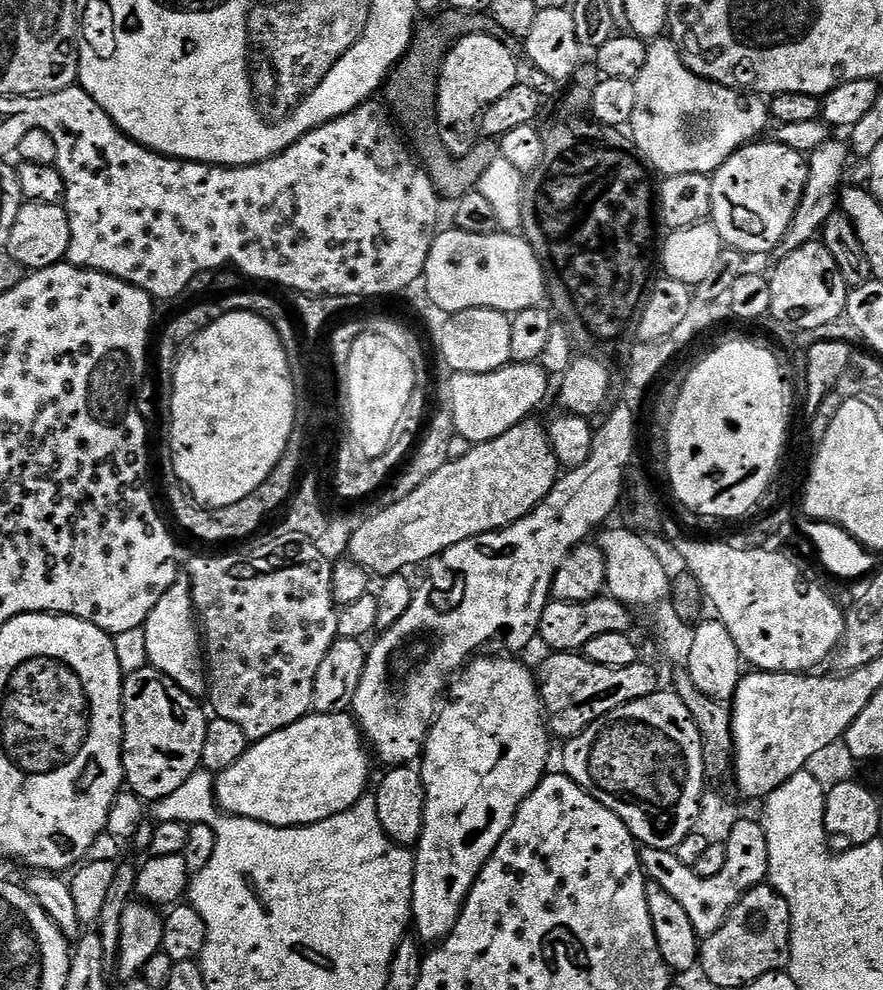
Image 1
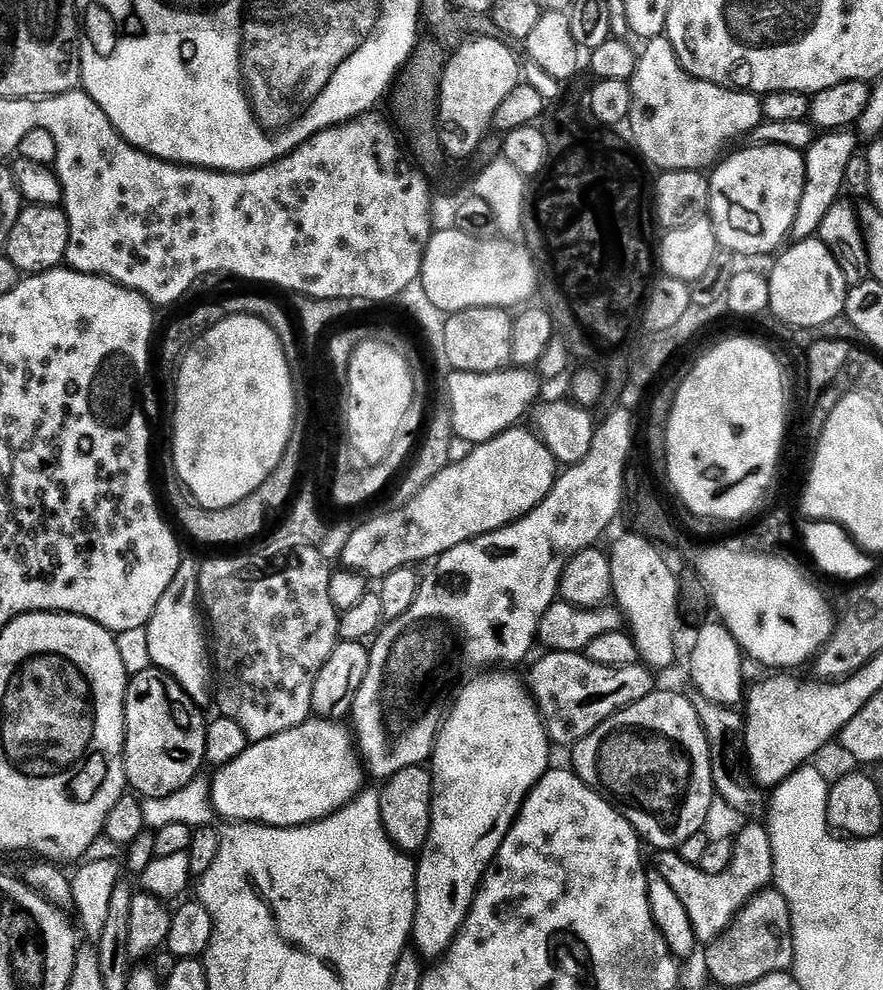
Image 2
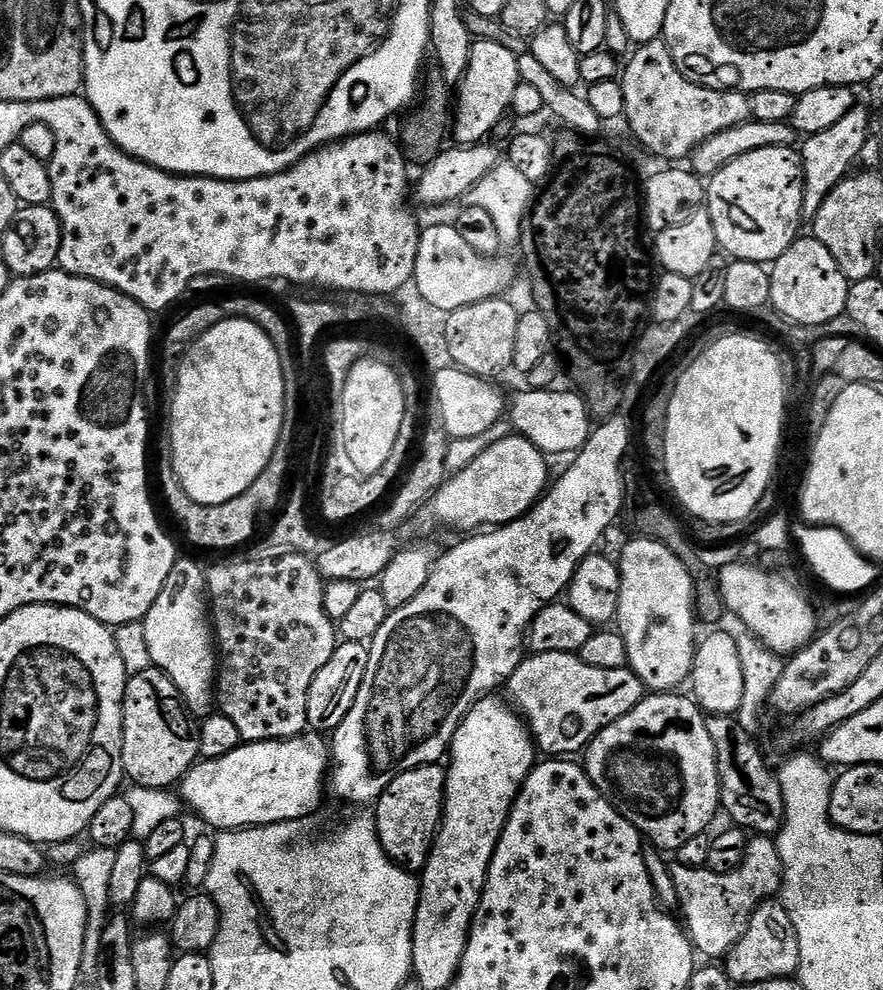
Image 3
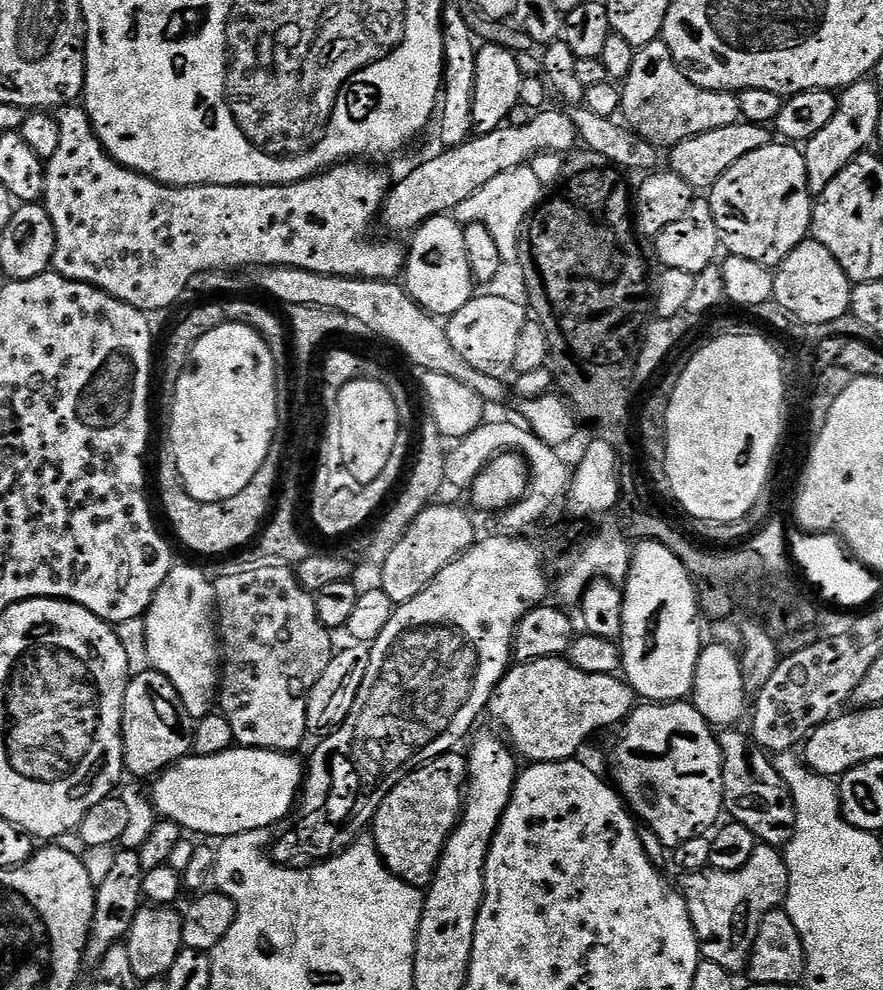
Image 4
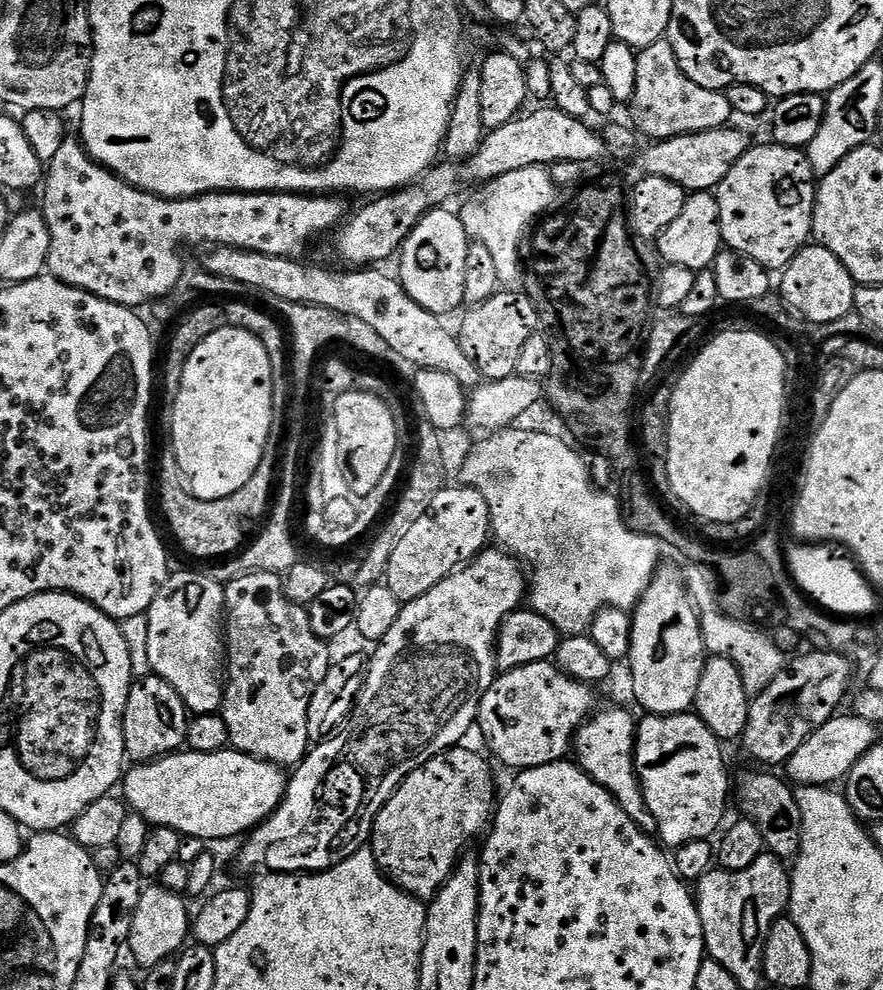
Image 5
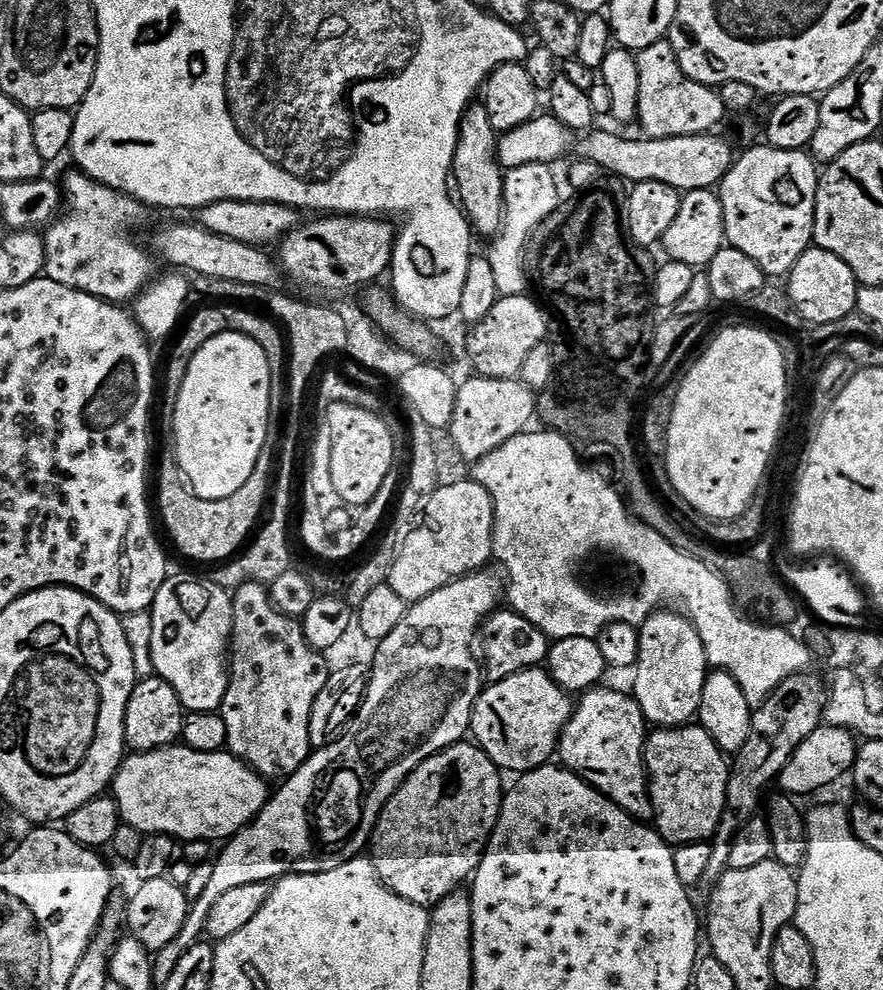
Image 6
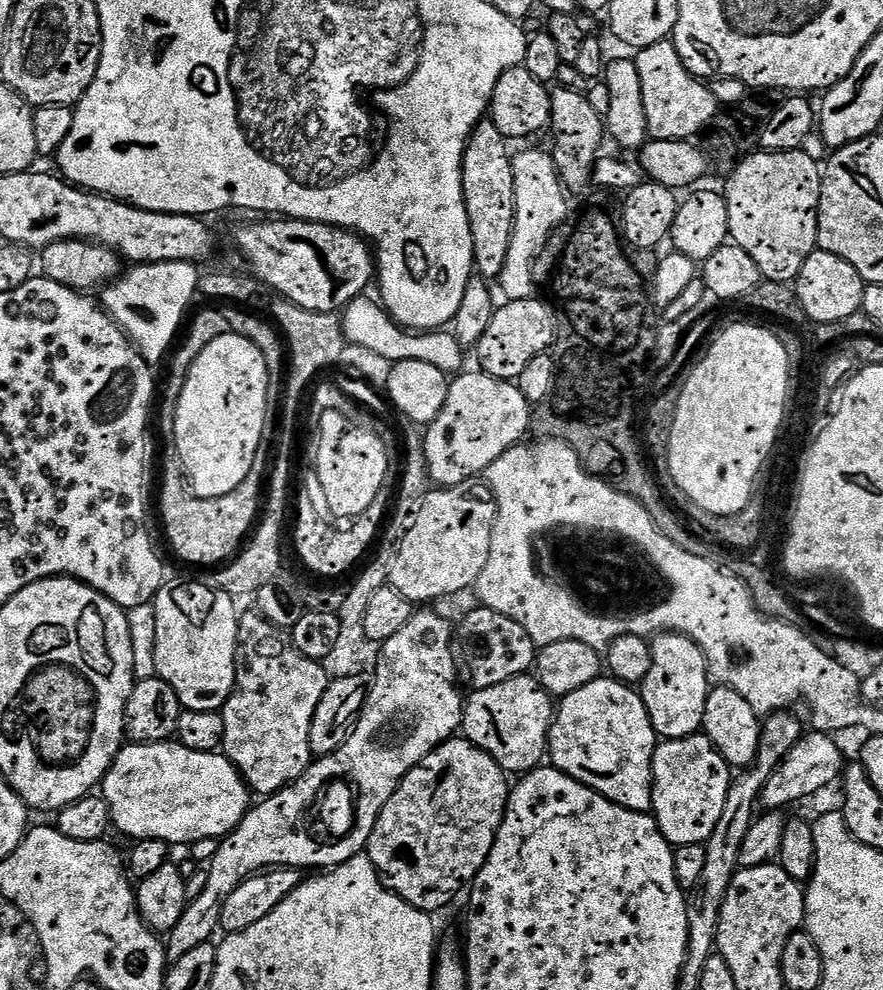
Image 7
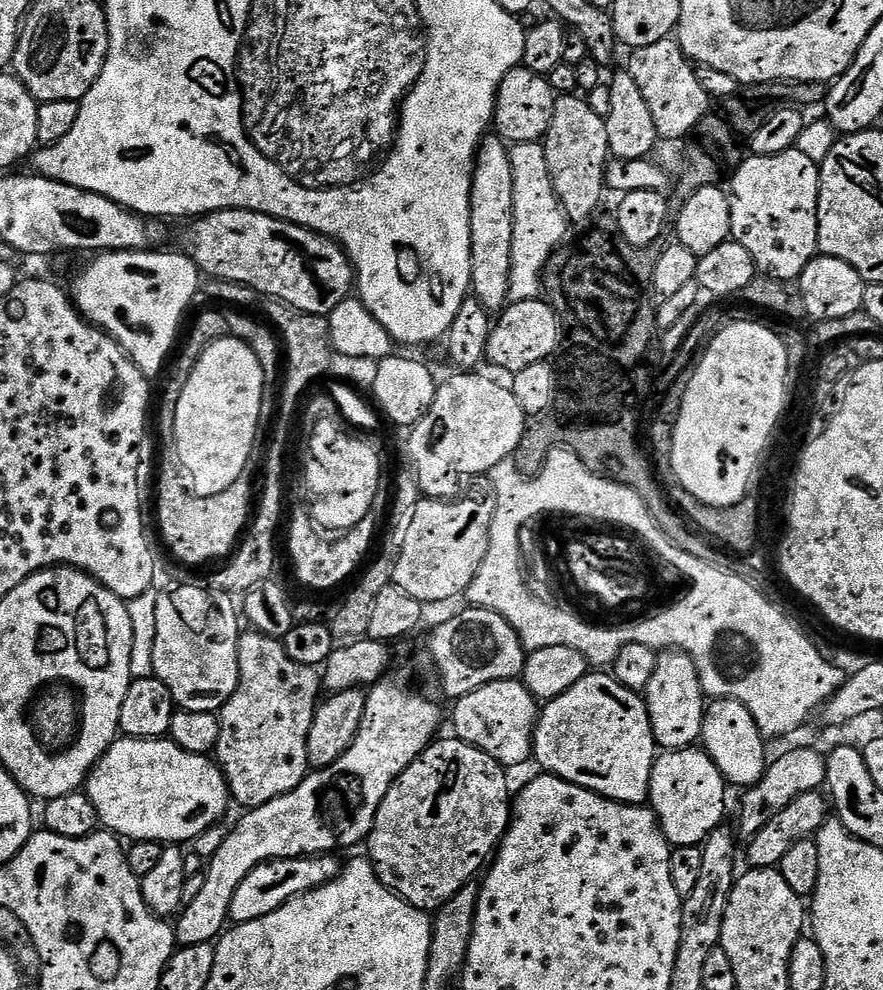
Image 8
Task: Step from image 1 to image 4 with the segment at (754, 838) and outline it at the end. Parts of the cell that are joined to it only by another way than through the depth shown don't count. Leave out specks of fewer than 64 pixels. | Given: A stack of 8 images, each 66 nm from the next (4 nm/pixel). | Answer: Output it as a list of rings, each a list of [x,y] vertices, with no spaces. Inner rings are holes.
[[[757,843],[750,862],[742,870],[689,872],[683,879],[682,895],[700,943],[701,957],[726,966],[734,974],[743,973],[752,956],[762,918],[768,912],[777,911],[788,894],[788,871],[781,849]]]

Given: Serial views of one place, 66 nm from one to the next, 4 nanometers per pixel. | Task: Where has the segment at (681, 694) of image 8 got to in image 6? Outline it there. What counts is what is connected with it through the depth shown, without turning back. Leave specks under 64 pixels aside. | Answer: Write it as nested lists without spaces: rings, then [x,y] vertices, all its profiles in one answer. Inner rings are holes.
[[[659,610],[653,612],[649,619],[639,626],[638,631],[640,634],[640,653],[634,669],[634,675],[636,675],[634,695],[640,703],[645,721],[649,725],[662,728],[679,728],[695,721],[700,711],[704,683],[710,671],[704,643],[695,624],[688,619],[687,615],[681,614],[679,611]]]

